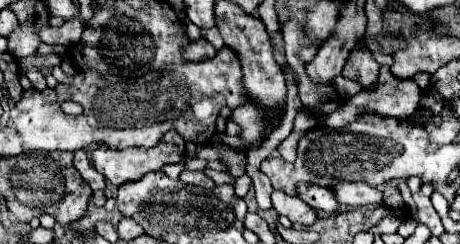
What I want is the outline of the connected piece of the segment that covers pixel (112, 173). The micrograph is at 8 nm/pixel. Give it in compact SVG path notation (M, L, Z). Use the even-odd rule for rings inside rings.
M170 130L170 132L166 132L166 136L160 140L160 144L158 146L154 146L154 148L128 148L126 152L116 152L116 150L112 150L112 148L108 148L108 146L98 146L96 150L94 150L94 154L92 154L92 162L94 162L94 168L106 178L106 180L110 180L112 184L116 184L116 186L120 186L120 184L124 184L124 182L130 182L130 178L134 178L134 176L144 176L144 174L148 174L148 172L156 172L156 170L160 170L162 166L166 166L166 164L178 164L180 160L182 160L182 156L184 156L184 140L182 140L182 136L176 132L176 130Z

